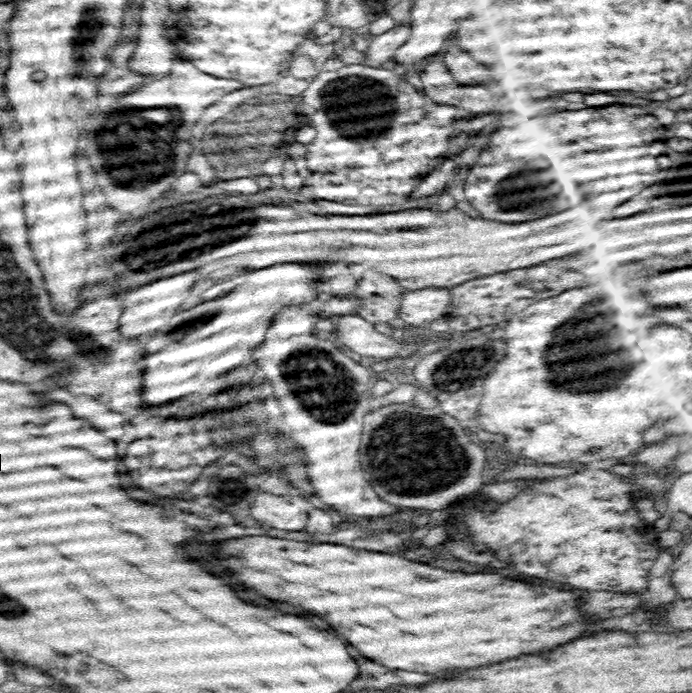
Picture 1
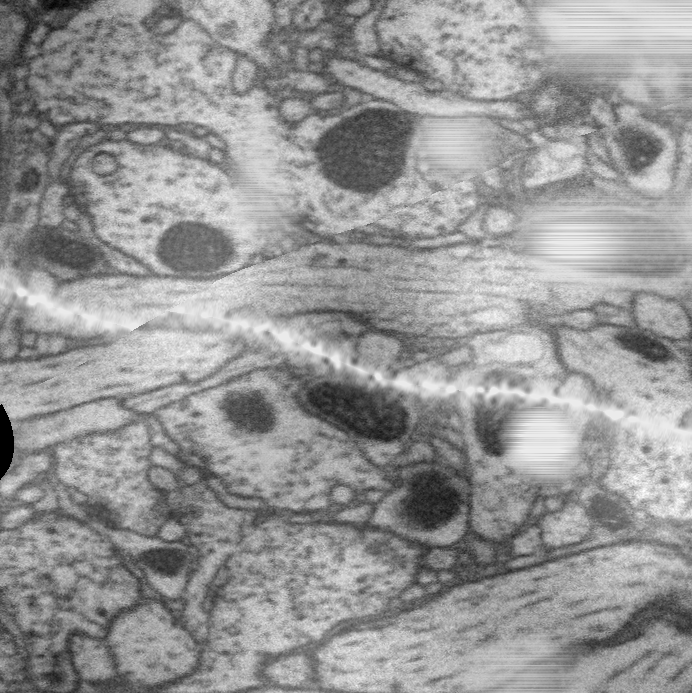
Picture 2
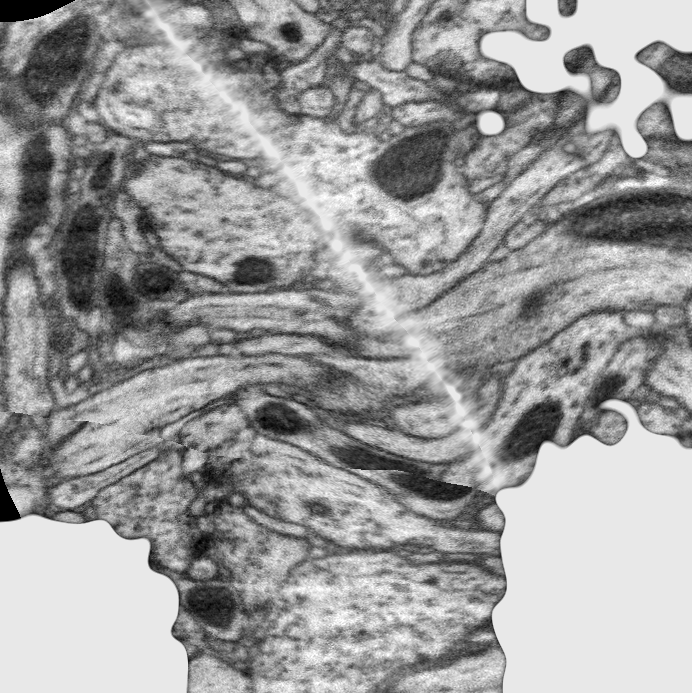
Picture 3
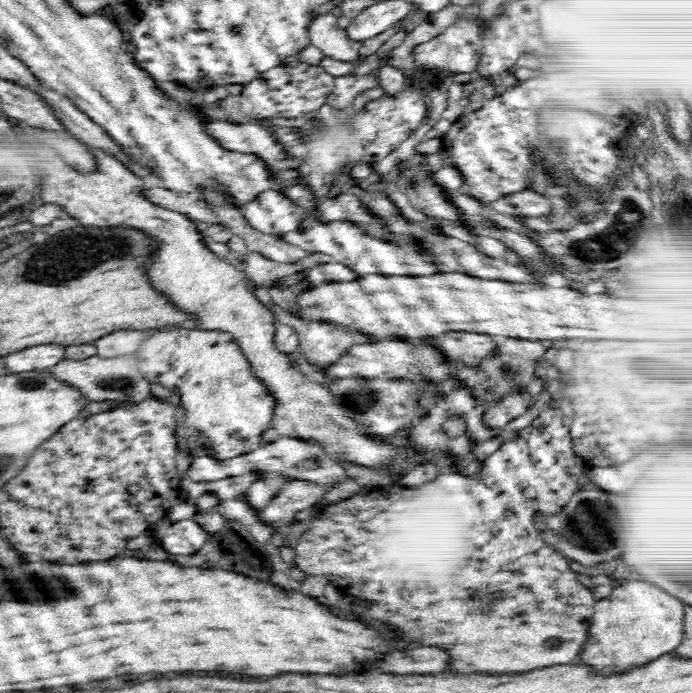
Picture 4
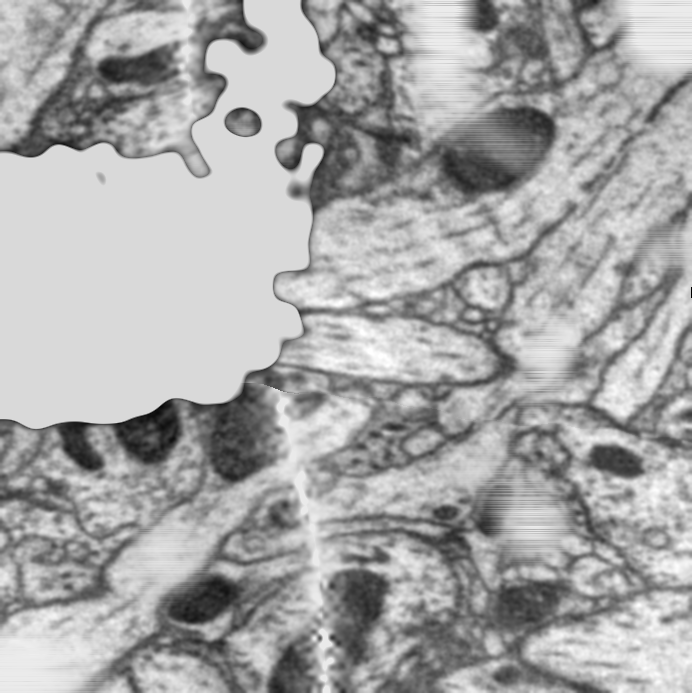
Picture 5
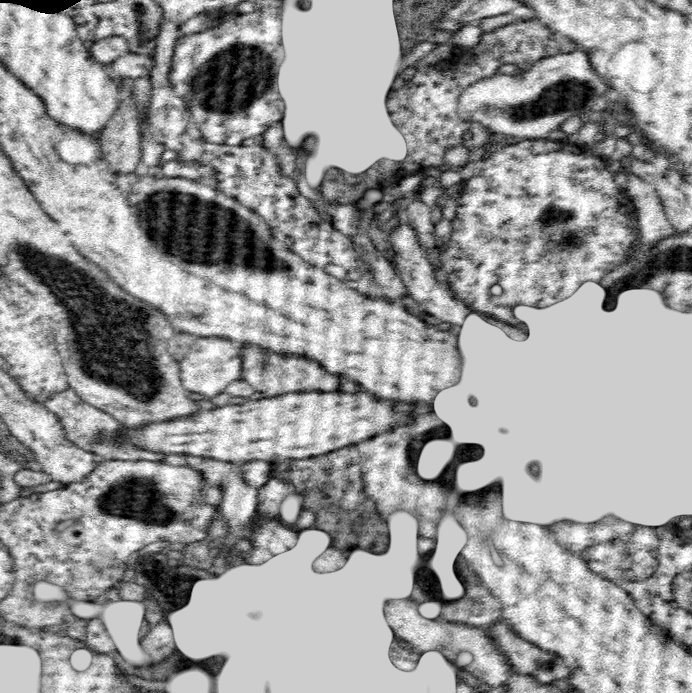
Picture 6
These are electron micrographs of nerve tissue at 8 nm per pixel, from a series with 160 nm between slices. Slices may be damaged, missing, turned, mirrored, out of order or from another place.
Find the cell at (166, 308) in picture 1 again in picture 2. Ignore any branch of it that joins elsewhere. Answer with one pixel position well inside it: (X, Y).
(651, 312)

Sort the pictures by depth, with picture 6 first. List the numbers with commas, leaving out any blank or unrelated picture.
6, 5, 4, 3, 2, 1

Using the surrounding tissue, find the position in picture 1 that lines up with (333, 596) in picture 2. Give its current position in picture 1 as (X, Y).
(499, 557)

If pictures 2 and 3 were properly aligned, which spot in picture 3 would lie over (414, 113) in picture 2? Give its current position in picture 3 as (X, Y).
(449, 112)

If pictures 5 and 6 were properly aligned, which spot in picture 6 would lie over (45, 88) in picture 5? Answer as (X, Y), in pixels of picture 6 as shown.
(643, 114)

